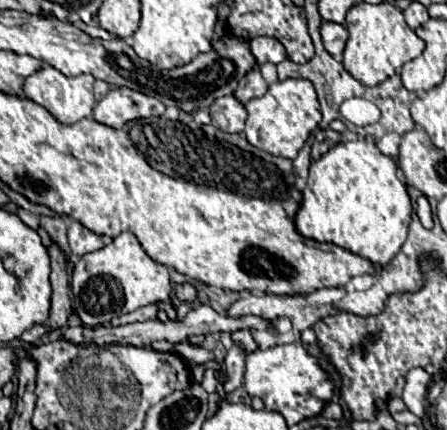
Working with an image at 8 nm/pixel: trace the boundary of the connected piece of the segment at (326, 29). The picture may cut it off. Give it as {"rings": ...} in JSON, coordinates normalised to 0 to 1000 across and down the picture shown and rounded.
{"rings":[[[727,49],[718,58],[718,86],[723,86],[723,105],[727,105],[732,123],[740,123],[754,142],[763,142],[767,114],[772,114],[772,100],[776,100],[776,86],[781,86],[772,58]]]}

